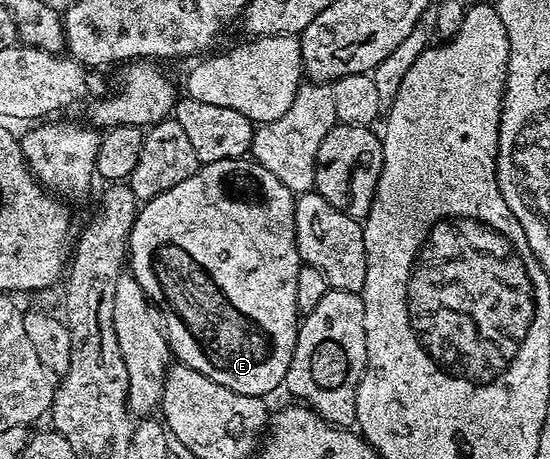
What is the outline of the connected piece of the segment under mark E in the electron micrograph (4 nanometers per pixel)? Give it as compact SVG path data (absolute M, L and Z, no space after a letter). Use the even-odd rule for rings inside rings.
M251 158L239 160L223 160L222 162L210 162L201 164L200 169L186 182L178 182L166 194L158 194L158 198L147 201L137 211L136 221L128 235L128 250L126 264L130 274L149 293L161 292L164 300L169 304L171 311L179 317L182 324L190 330L194 338L188 350L180 354L181 363L184 363L199 374L213 379L219 385L229 390L237 391L238 394L267 397L267 392L272 392L283 385L286 378L286 370L290 366L290 358L294 354L296 345L296 329L298 327L298 313L296 311L296 299L294 290L298 290L298 270L302 267L300 251L296 245L296 227L294 226L294 206L296 196L286 186L266 170L265 166L256 163Z

